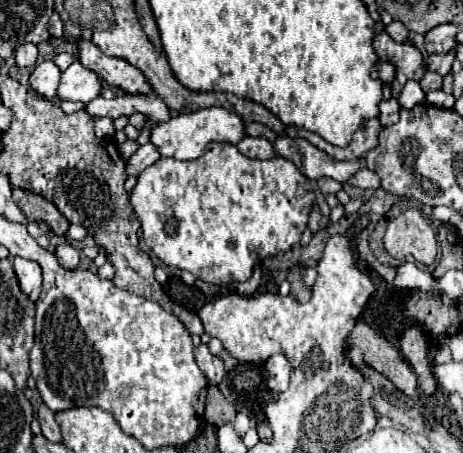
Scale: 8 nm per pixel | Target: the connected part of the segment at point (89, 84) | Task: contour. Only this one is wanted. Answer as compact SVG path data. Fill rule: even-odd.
M75 60L63 74L61 74L61 84L57 98L59 100L79 100L83 104L91 102L101 94L101 78L93 72L87 70Z

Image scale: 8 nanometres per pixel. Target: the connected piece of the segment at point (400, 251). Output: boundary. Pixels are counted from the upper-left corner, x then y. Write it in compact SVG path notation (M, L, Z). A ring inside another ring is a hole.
M417 209L405 210L397 218L393 218L387 224L383 242L385 250L397 260L403 260L403 256L409 254L425 266L431 266L436 260L436 231Z

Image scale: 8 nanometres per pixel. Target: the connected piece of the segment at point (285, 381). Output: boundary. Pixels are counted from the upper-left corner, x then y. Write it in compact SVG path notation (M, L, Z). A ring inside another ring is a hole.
M273 354L265 362L265 368L267 368L267 374L269 374L267 386L275 392L283 392L289 386L289 376L291 376L291 364L285 358L285 354Z

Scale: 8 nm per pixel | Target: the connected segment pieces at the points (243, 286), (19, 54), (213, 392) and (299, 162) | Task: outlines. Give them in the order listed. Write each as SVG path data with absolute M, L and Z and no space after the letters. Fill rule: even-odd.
M251 276L249 280L245 280L245 282L239 282L239 284L235 284L235 290L239 292L239 294L245 294L245 296L251 296L257 288L259 288L259 280L261 280L261 276Z
M23 44L15 50L15 62L17 66L33 66L37 62L37 46L35 44Z
M217 386L209 388L205 404L205 420L213 426L223 426L235 420L235 406L229 404L221 392L217 392Z
M279 136L273 142L273 148L279 156L291 160L299 168L299 172L311 180L329 176L337 182L347 182L363 166L363 162L359 158L337 162L325 150L315 148L313 144L309 144L303 138Z

